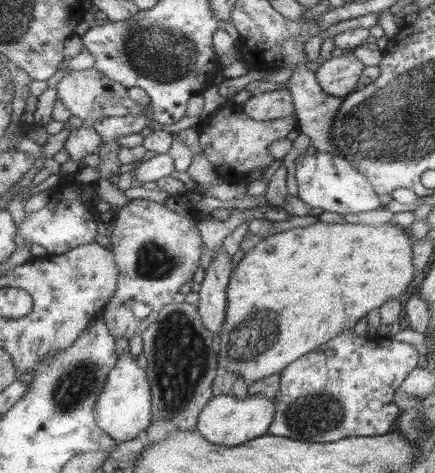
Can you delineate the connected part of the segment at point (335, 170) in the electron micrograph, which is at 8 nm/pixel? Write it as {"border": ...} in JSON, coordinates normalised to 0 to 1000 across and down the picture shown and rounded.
{"border":[[[726,319],[720,328],[703,328],[678,347],[676,372],[683,381],[683,416],[722,440],[772,452],[818,452],[818,448],[851,448],[878,440],[871,410],[860,402],[855,387],[814,351],[811,342],[782,326]]]}

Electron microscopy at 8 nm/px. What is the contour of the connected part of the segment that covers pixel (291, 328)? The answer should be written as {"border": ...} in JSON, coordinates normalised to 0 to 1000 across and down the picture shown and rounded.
{"border":[[[731,467],[706,480],[685,480],[625,495],[609,505],[598,507],[584,522],[572,526],[556,548],[547,554],[538,575],[531,575],[529,592],[522,605],[520,626],[520,681],[506,698],[506,715],[499,719],[503,727],[503,753],[499,755],[499,772],[520,782],[520,789],[556,795],[566,805],[566,814],[598,805],[607,799],[646,789],[671,765],[685,761],[694,753],[726,742],[740,727],[768,717],[777,706],[795,698],[814,698],[821,681],[837,672],[855,651],[874,651],[892,630],[910,630],[920,626],[938,600],[952,592],[956,584],[949,562],[949,514],[954,505],[940,495],[931,482],[901,469],[880,471],[876,476],[832,476],[809,471],[743,471]]]}

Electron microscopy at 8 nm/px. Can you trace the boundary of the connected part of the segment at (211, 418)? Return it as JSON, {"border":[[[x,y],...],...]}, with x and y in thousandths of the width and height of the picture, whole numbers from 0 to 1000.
{"border":[[[492,835],[455,877],[453,913],[487,939],[510,945],[549,943],[616,920],[630,873],[630,848],[609,837],[543,841],[529,835]]]}

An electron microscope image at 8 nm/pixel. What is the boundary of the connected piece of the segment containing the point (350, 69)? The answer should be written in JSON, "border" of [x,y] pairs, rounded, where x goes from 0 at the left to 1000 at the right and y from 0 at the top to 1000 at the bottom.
{"border":[[[793,104],[784,118],[749,125],[731,142],[724,163],[745,195],[795,207],[823,186],[837,142],[809,114],[809,104]]]}

